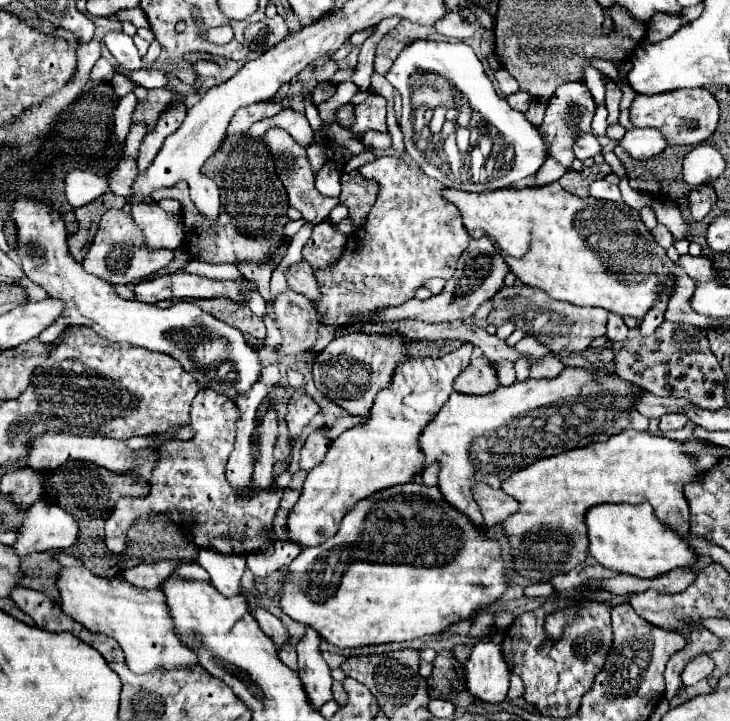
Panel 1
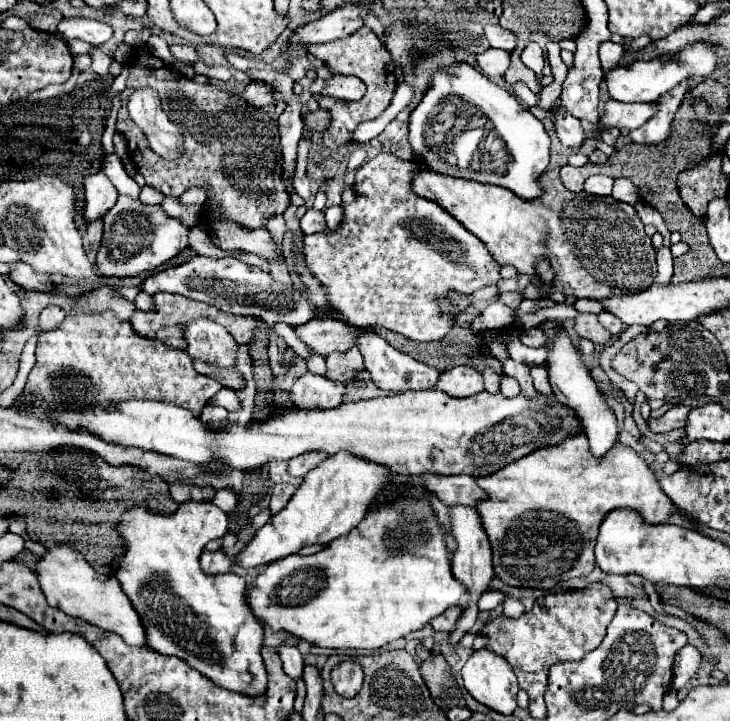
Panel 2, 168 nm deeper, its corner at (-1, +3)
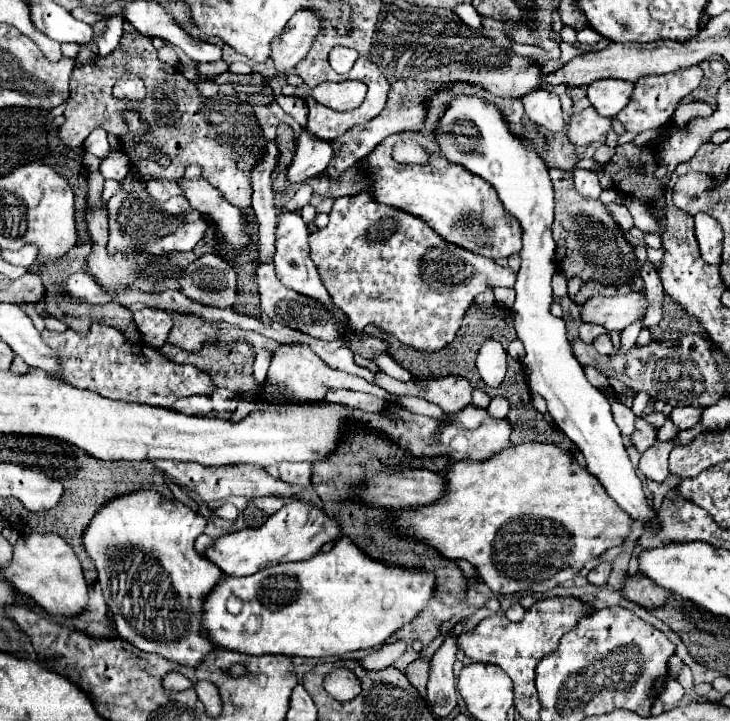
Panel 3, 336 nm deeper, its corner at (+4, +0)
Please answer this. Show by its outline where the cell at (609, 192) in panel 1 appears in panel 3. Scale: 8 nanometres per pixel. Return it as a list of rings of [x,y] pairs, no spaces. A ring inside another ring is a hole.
[[[573,169],[573,177],[575,177],[575,189],[583,195],[591,199],[599,199],[603,187],[599,185],[599,177],[595,171],[587,171],[587,169]]]

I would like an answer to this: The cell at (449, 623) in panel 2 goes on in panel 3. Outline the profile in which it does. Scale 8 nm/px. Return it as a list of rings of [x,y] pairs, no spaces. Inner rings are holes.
[[[397,641],[397,643],[391,643],[391,645],[385,645],[383,649],[367,655],[361,659],[361,665],[365,669],[383,669],[383,667],[389,667],[399,655],[403,655],[407,643],[405,641]]]

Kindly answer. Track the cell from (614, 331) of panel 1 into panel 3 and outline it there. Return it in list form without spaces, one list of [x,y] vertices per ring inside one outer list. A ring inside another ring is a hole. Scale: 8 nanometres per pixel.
[[[583,323],[583,325],[579,327],[579,335],[581,335],[581,339],[583,339],[585,343],[591,343],[595,337],[599,337],[599,335],[603,335],[603,333],[607,333],[607,329],[601,327],[601,325]]]

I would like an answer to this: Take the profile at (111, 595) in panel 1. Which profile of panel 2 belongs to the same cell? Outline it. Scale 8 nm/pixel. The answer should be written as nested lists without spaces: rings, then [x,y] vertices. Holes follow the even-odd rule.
[[[58,544],[50,548],[44,556],[40,556],[34,572],[52,608],[58,608],[64,614],[94,624],[106,632],[114,632],[130,646],[146,646],[140,618],[132,608],[130,600],[126,598],[126,594],[122,592],[118,580],[114,576],[96,574],[94,568],[84,560],[84,556],[78,550],[70,548],[68,544]]]

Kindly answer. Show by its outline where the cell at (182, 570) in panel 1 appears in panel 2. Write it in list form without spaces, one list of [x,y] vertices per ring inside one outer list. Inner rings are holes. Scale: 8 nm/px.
[[[204,550],[202,552],[202,558],[200,558],[200,564],[204,566],[204,572],[208,574],[214,574],[214,572],[226,572],[232,568],[232,560],[224,554],[224,550]]]

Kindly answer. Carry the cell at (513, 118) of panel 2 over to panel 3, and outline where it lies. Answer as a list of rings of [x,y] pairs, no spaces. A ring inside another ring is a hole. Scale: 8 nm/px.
[[[457,95],[451,99],[451,103],[447,105],[447,109],[443,111],[439,121],[451,121],[451,117],[467,117],[467,121],[471,121],[475,125],[475,133],[479,133],[483,139],[479,139],[477,151],[471,153],[443,153],[443,157],[447,157],[449,163],[457,163],[461,167],[465,167],[467,171],[483,177],[487,183],[491,183],[497,193],[499,199],[503,201],[505,209],[519,219],[521,227],[523,227],[523,249],[521,249],[521,269],[517,273],[517,283],[515,283],[515,291],[517,291],[517,299],[513,305],[513,317],[515,317],[515,331],[517,337],[523,341],[525,345],[525,359],[523,359],[523,367],[527,373],[527,383],[531,387],[531,391],[537,391],[541,397],[545,397],[547,401],[547,409],[553,415],[553,419],[557,421],[559,429],[581,449],[585,461],[587,461],[587,469],[589,473],[593,473],[601,485],[607,489],[607,493],[617,501],[617,505],[621,505],[633,519],[641,519],[645,523],[653,523],[655,519],[655,511],[647,505],[643,487],[641,487],[641,479],[635,473],[635,467],[631,465],[631,459],[627,457],[625,445],[621,441],[621,431],[617,427],[617,423],[613,421],[611,415],[611,407],[609,401],[603,397],[603,393],[599,389],[595,389],[583,371],[583,365],[575,359],[573,351],[571,351],[571,341],[567,339],[567,329],[565,329],[565,321],[561,317],[551,315],[549,307],[553,303],[553,291],[551,291],[551,279],[555,273],[555,243],[551,237],[551,223],[553,223],[553,185],[547,173],[547,165],[545,161],[523,141],[519,139],[509,123],[505,121],[501,109],[495,103],[489,103],[477,95]]]

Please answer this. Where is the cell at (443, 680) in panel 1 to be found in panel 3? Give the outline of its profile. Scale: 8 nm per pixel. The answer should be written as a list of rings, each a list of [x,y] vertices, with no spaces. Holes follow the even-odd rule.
[[[429,659],[413,661],[405,669],[405,675],[411,681],[411,685],[415,685],[415,689],[425,697],[425,685],[427,685],[427,679],[429,679]]]

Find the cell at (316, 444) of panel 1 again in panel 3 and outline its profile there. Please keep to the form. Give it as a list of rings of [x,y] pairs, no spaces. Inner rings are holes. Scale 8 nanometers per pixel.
[[[283,463],[279,465],[279,479],[293,485],[311,485],[311,463]]]

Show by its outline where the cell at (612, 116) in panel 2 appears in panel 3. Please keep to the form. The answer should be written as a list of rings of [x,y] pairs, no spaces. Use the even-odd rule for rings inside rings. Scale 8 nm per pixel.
[[[589,107],[571,117],[567,137],[577,147],[597,143],[603,135],[607,135],[613,129],[611,121],[613,121],[611,117],[603,117],[593,107]]]

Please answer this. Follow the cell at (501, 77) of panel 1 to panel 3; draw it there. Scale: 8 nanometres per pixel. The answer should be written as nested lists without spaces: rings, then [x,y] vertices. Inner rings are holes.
[[[537,89],[533,93],[527,93],[521,101],[523,101],[527,117],[533,123],[545,127],[551,133],[563,131],[565,123],[563,123],[563,115],[561,115],[561,101],[555,93]]]

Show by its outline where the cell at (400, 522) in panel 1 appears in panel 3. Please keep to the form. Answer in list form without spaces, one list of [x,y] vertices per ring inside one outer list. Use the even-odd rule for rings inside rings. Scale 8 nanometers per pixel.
[[[339,537],[329,553],[313,555],[307,561],[279,563],[247,577],[225,577],[207,597],[203,605],[203,631],[215,645],[229,651],[249,655],[281,653],[301,657],[343,655],[357,649],[381,647],[403,625],[411,623],[423,607],[435,597],[435,575],[427,569],[407,569],[369,557],[349,537]],[[237,597],[241,601],[239,613],[227,611],[227,601]]]

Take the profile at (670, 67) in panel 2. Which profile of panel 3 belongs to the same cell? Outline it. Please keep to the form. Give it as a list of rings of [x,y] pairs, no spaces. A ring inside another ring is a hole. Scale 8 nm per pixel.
[[[603,79],[595,81],[587,89],[587,97],[591,105],[603,117],[615,117],[631,99],[635,85],[619,79]]]

